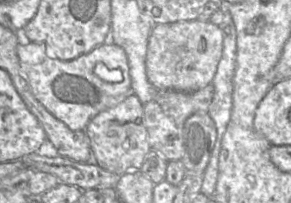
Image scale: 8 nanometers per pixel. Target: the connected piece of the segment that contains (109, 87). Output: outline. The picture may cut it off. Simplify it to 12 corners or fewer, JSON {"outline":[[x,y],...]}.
{"outline":[[17,47],[35,98],[75,131],[131,92],[124,49]]}

